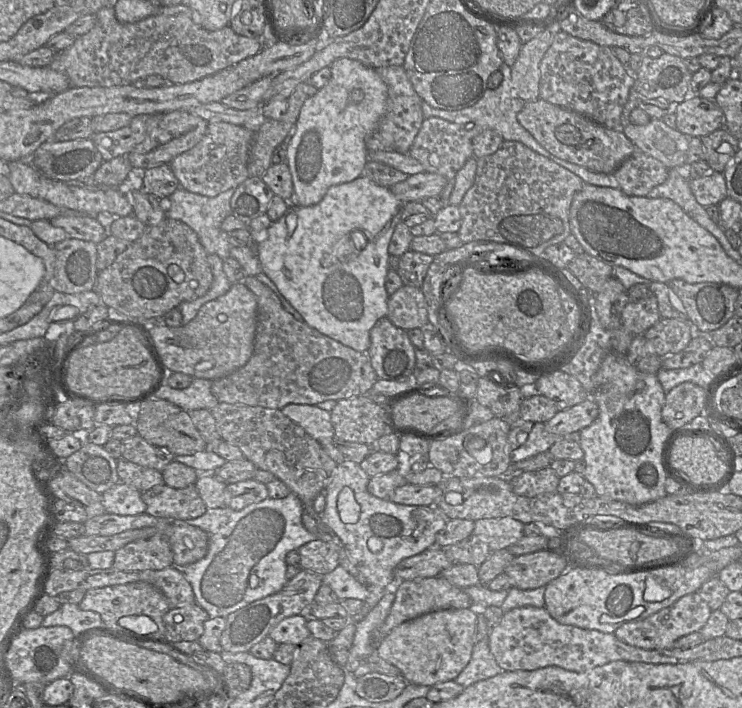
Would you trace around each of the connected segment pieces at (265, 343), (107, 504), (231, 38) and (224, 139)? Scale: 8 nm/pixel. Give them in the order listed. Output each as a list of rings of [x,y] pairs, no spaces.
[[[245,276],[242,282],[257,297],[257,328],[254,351],[243,367],[212,382],[211,392],[219,403],[282,409],[288,404],[316,405],[326,400],[337,401],[367,395],[371,391],[379,378],[367,353],[345,346],[305,322],[296,320],[283,308],[279,297],[256,276]]]
[[[122,482],[105,491],[102,502],[107,513],[124,516],[146,513],[142,492]]]
[[[186,4],[162,7],[157,14],[134,23],[119,22],[111,6],[101,8],[95,15],[95,26],[88,33],[78,36],[69,48],[57,53],[49,65],[51,69],[67,75],[71,87],[140,84],[150,75],[160,75],[167,84],[186,84],[254,56],[264,48],[258,38],[239,35],[230,25],[215,31],[206,30],[198,24],[198,14]]]
[[[227,122],[208,123],[203,138],[169,163],[180,187],[209,197],[237,188],[250,177],[248,160],[255,132]]]

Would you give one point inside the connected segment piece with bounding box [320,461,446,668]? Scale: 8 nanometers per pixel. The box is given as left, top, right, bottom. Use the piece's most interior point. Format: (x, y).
(351, 512)

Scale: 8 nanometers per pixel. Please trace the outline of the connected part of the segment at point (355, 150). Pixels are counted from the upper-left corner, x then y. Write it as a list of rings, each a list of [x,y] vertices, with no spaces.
[[[338,58],[329,66],[331,78],[327,85],[308,97],[297,119],[287,149],[287,164],[293,182],[291,206],[312,206],[319,203],[331,186],[351,182],[360,177],[368,163],[366,136],[378,130],[387,108],[388,88],[376,69],[350,58]]]

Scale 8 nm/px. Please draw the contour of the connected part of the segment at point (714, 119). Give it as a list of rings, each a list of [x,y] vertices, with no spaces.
[[[690,94],[675,112],[677,129],[689,137],[702,138],[724,127],[724,113],[715,99]]]

